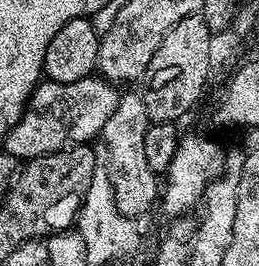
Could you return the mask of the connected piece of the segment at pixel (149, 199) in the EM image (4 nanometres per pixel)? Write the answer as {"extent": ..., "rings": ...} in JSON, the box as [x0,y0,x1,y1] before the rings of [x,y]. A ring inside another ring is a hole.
{"extent":[101,92,161,218],"rings":[[[124,92],[119,99],[117,111],[109,115],[109,123],[105,123],[101,134],[101,141],[107,144],[107,162],[105,168],[109,175],[109,183],[113,183],[113,199],[117,203],[117,211],[126,217],[142,218],[142,213],[147,213],[151,208],[156,208],[157,202],[161,197],[161,181],[155,172],[149,167],[145,156],[145,131],[149,124],[149,118],[145,111],[142,92],[135,93]]]}

